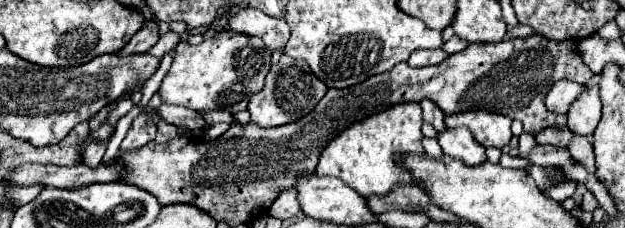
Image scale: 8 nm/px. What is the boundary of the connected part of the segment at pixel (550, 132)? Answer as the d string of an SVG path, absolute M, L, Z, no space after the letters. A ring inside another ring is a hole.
M548 127L544 131L540 131L534 139L538 145L556 145L556 147L566 147L570 143L570 139L574 137L572 131L568 129L558 129L558 127Z

